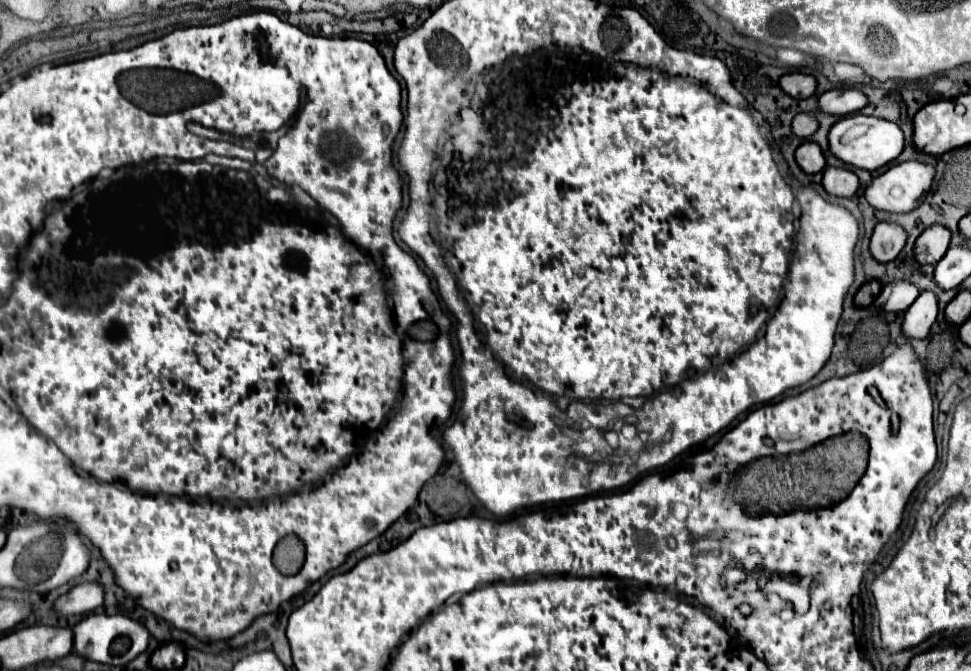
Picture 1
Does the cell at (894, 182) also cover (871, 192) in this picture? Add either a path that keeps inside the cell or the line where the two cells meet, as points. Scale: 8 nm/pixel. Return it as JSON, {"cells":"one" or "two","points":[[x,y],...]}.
{"cells":"one","points":[[884,189]]}

